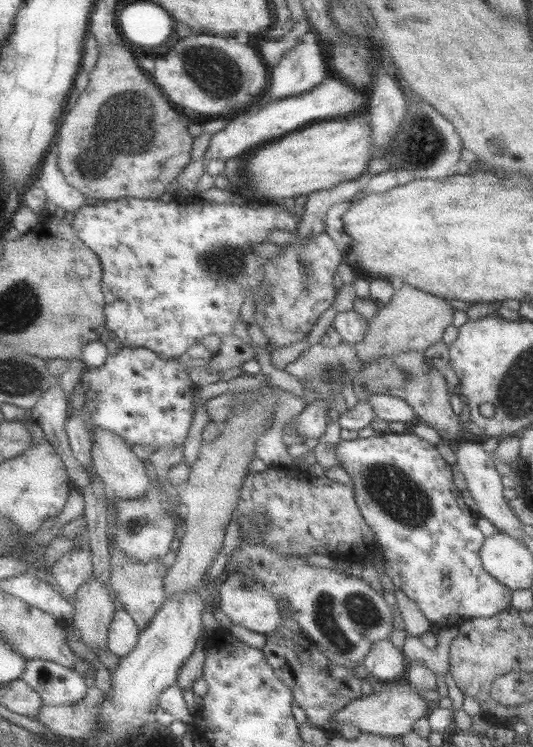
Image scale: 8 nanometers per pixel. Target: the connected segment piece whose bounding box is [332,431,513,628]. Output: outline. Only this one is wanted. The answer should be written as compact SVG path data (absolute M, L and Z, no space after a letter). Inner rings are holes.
M389 431L382 433L376 437L360 437L356 440L340 441L339 444L332 446L336 449L337 457L341 462L341 467L344 468L353 479L353 484L357 494L357 501L360 508L363 510L364 516L367 519L368 525L376 532L379 537L379 543L382 548L382 553L388 562L389 575L397 582L398 588L414 599L419 605L425 616L437 626L446 627L461 627L468 619L471 618L490 618L504 612L511 604L513 590L504 586L495 575L488 572L483 561L483 548L488 538L486 534L480 530L478 526L479 515L472 511L472 508L466 504L462 489L457 485L454 467L446 462L446 458L442 456L442 452L438 450L438 446L434 446L432 442L425 440L418 434L409 431L403 434L395 434Z

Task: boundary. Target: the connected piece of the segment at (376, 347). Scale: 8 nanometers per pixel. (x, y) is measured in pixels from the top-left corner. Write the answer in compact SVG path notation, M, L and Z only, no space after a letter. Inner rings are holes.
M399 283L396 296L390 301L390 304L381 307L380 312L369 322L370 328L364 342L358 343L357 353L363 364L371 364L379 358L385 356L398 356L404 352L424 352L432 348L434 344L442 342L442 336L446 334L448 326L454 324L454 308L448 301L448 298L441 297L428 291L422 290L410 283Z

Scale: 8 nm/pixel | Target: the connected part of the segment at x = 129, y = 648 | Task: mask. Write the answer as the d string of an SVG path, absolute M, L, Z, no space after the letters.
M120 607L111 626L110 652L123 658L137 649L143 630L131 612Z

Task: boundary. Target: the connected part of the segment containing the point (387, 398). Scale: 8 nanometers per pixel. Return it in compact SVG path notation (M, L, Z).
M369 392L374 411L380 419L388 422L402 422L407 425L419 420L418 411L404 398L390 394L376 394Z

